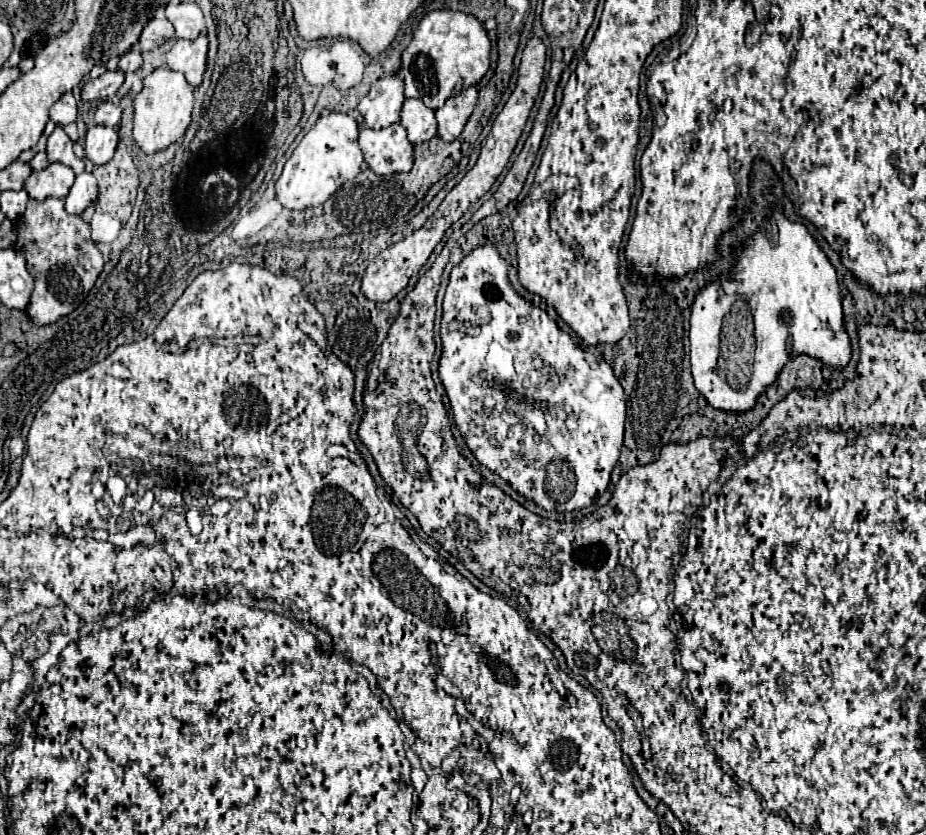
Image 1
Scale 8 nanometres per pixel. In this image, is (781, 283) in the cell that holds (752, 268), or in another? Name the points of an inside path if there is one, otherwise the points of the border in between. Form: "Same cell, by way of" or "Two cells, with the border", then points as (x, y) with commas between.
Same cell, by way of (767, 276)

